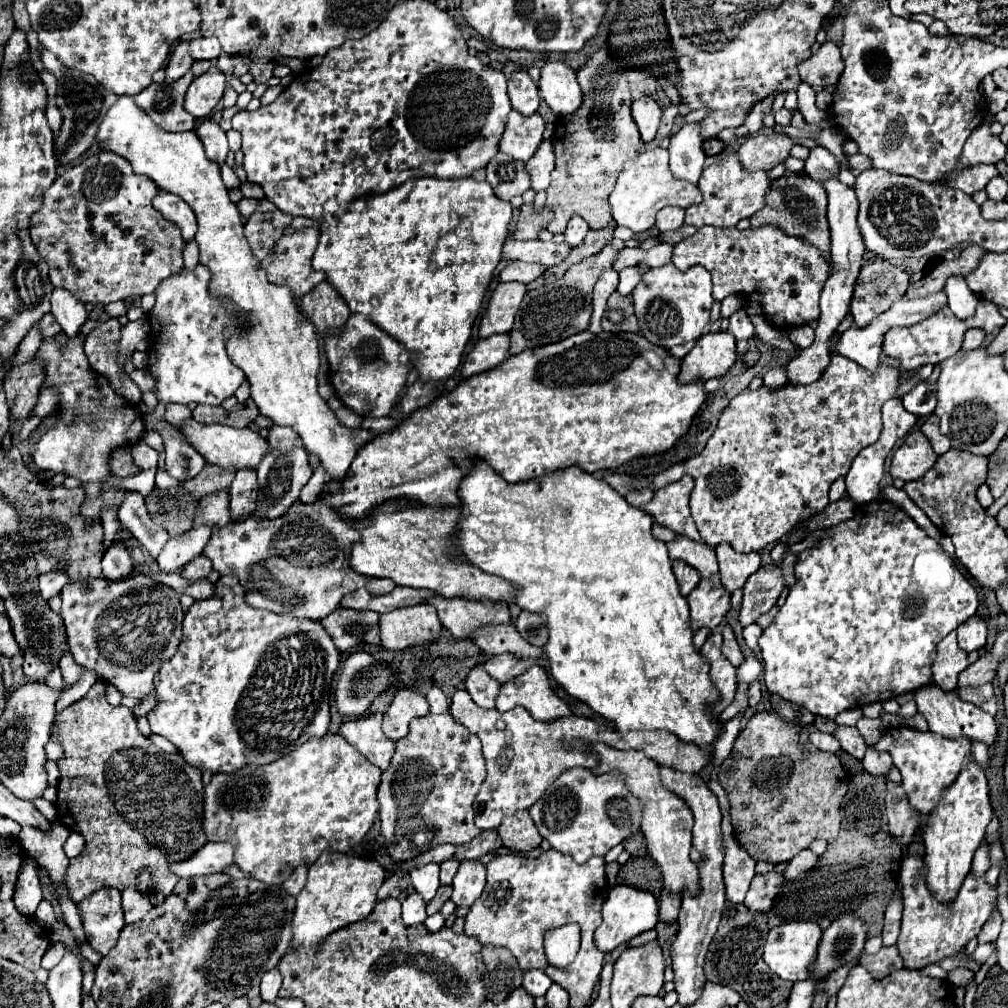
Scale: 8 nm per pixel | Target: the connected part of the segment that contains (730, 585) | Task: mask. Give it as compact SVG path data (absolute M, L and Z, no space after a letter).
M721 543L715 551L717 551L717 561L719 561L721 583L729 593L741 589L747 577L753 571L757 571L761 565L759 553L737 553L727 543Z

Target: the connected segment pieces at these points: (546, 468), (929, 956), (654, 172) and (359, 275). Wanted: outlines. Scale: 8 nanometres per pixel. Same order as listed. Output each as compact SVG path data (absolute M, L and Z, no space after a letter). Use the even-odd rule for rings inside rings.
M583 331L583 333L571 335L569 339L563 339L561 343L551 343L551 345L537 347L537 349L527 349L527 351L523 351L519 355L509 357L507 363L501 363L493 371L485 371L485 373L479 373L479 375L473 375L473 377L461 381L453 391L443 393L431 405L417 409L411 417L407 417L401 425L397 425L393 429L393 433L379 433L377 437L373 437L357 453L357 459L353 461L353 467L349 467L349 475L345 475L345 479L341 483L331 483L331 485L327 483L325 485L323 499L325 499L327 505L337 509L345 517L349 517L349 519L363 519L371 509L375 509L379 503L383 503L383 501L387 501L391 497L409 497L411 501L425 503L425 505L451 505L451 507L457 505L459 503L459 497L457 497L459 479L463 479L461 475L465 475L469 471L473 459L483 459L507 483L519 483L519 481L531 481L531 479L543 477L547 473L563 471L563 469L573 467L573 465L579 465L587 473L595 473L595 471L605 471L605 469L619 469L619 467L631 463L633 459L663 455L665 451L669 451L687 433L695 413L699 411L699 407L707 399L707 391L703 387L705 385L703 379L687 383L687 385L681 385L677 381L679 365L681 365L681 359L673 357L667 349L649 343L639 333L605 333L603 331L603 333L597 335L597 333L591 333L591 331ZM647 351L653 351L657 357L661 357L663 369L653 369L649 365L649 361L643 357L643 353L647 353Z
M913 855L905 857L901 863L899 885L903 891L903 921L897 949L907 969L921 969L929 963L937 963L939 959L951 957L955 951L965 947L969 939L977 937L979 929L997 903L997 889L991 889L985 883L985 877L975 879L971 875L965 879L957 899L949 907L937 903L925 885L925 863Z
M663 147L645 151L635 161L625 163L625 167L617 179L617 185L609 197L611 215L617 221L617 225L629 227L635 233L651 229L655 225L657 211L667 205L685 209L689 205L695 205L701 201L703 201L703 197L697 187L673 177L673 173L669 171L669 151Z
M437 177L409 179L407 183L403 183L397 189L387 191L385 195L375 195L375 199L373 197L371 199L357 199L349 205L347 213L341 215L341 219L331 219L327 215L325 223L319 225L321 237L319 237L319 245L315 249L315 255L313 255L313 269L323 271L327 275L327 283L331 283L331 287L335 287L339 297L349 305L351 313L363 313L371 323L375 323L379 329L383 329L395 341L405 345L405 349L413 355L411 363L419 373L419 381L441 385L443 381L453 377L453 373L457 371L457 367L461 363L461 355L463 355L463 349L471 337L471 327L473 327L473 323L479 315L479 309L483 305L485 291L489 289L493 271L501 261L501 249L503 249L503 243L507 239L507 233L509 233L509 223L511 223L511 203L497 199L487 181L479 183L473 177L453 179L453 181L441 181Z

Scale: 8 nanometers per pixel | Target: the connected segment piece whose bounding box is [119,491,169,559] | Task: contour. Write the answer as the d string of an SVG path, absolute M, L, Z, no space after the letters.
M133 491L133 495L129 495L121 509L119 509L119 521L123 523L123 527L129 527L129 531L133 533L133 537L141 543L141 547L155 559L159 555L159 551L163 549L163 545L169 539L169 533L161 527L161 523L157 523L145 507L145 501L139 493Z

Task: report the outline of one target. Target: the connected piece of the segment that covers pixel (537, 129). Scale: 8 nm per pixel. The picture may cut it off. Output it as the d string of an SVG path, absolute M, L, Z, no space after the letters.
M511 111L499 149L507 155L513 155L513 159L527 163L535 155L537 147L543 143L543 131L545 121L539 113L523 117L517 111Z

